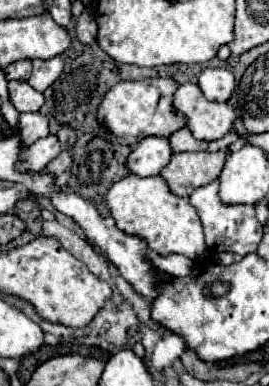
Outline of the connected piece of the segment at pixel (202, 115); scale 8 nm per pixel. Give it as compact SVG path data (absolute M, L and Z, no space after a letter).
M180 84L172 106L176 114L186 118L186 128L198 140L216 140L232 130L236 110L228 102L210 102L202 96L196 84Z

